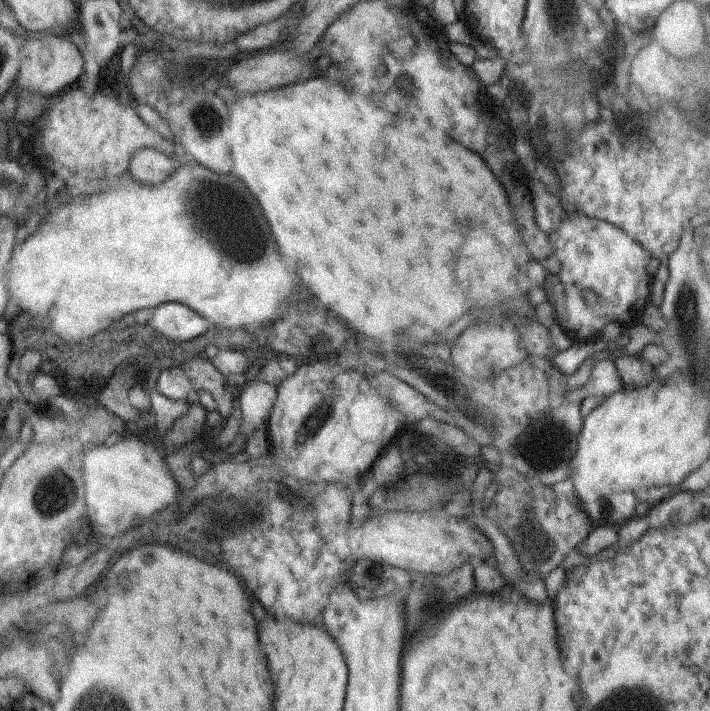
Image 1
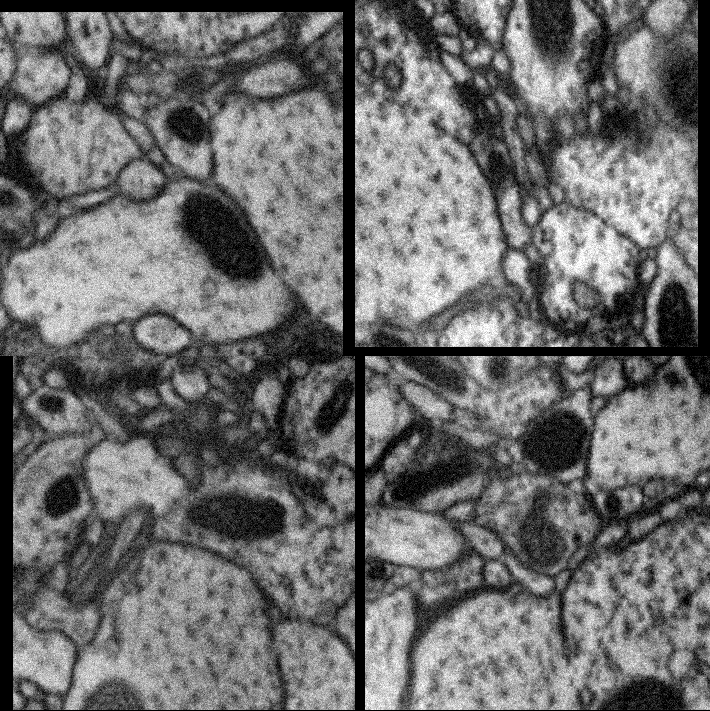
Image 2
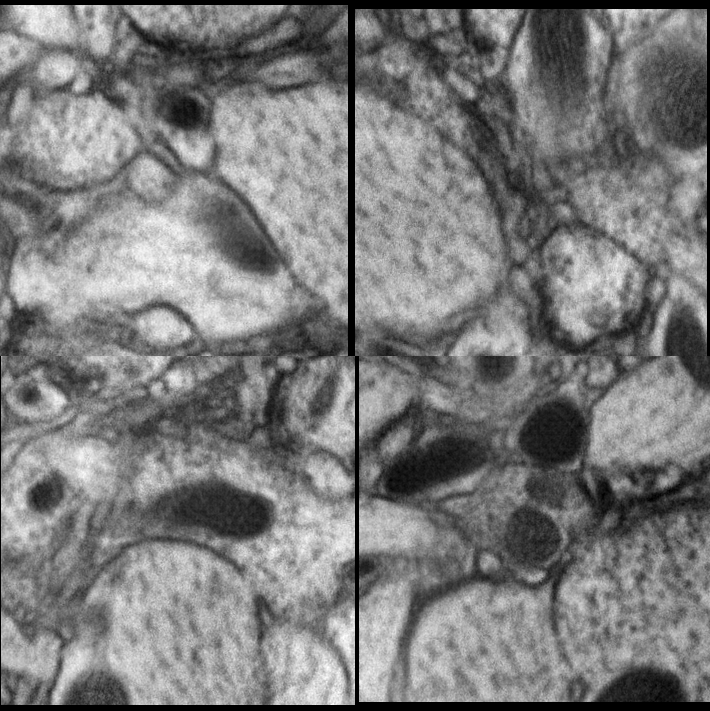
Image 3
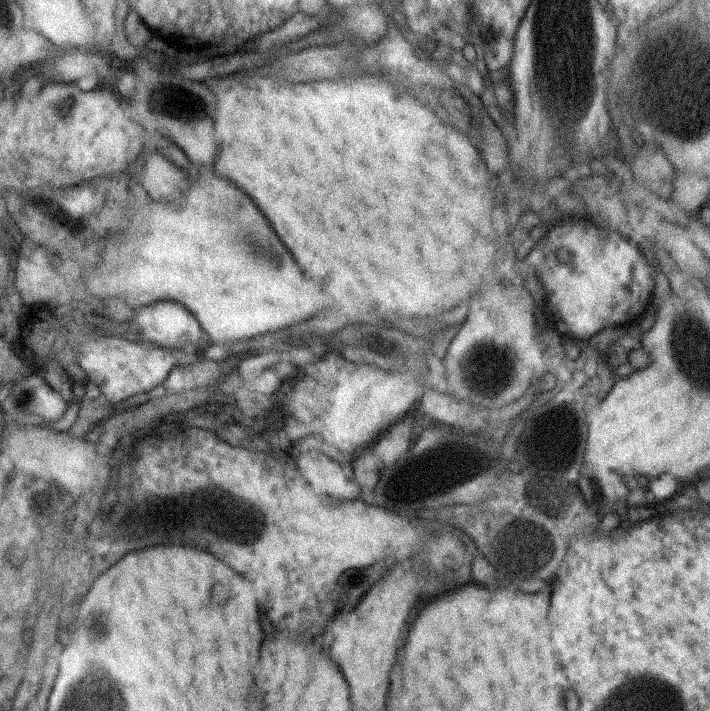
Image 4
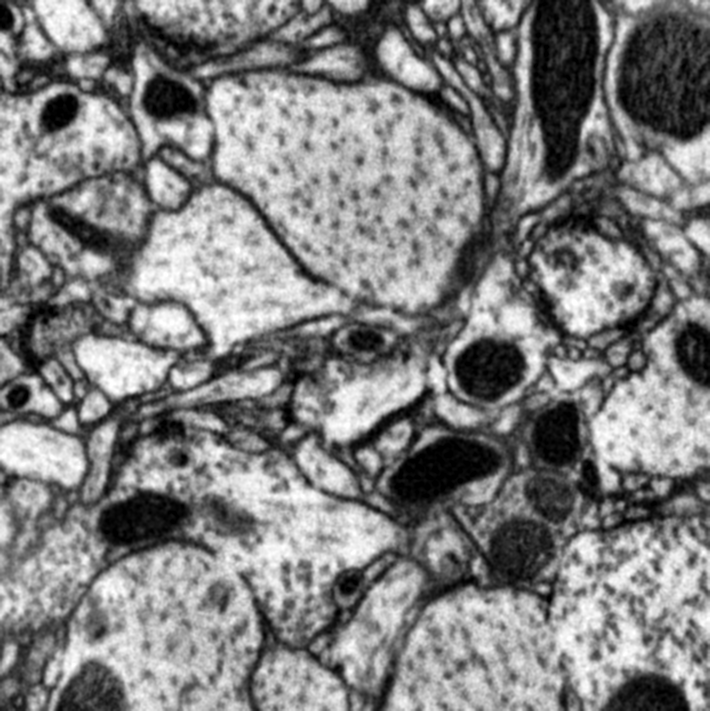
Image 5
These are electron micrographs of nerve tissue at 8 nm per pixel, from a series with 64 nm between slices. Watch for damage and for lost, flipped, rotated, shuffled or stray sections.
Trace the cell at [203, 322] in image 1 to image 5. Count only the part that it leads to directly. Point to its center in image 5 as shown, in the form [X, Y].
[167, 326]

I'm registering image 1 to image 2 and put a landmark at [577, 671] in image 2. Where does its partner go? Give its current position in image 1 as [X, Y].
[568, 672]

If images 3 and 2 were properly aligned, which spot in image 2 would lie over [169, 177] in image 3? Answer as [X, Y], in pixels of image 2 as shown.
[164, 185]

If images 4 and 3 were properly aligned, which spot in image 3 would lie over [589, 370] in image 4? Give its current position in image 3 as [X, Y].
[593, 361]

